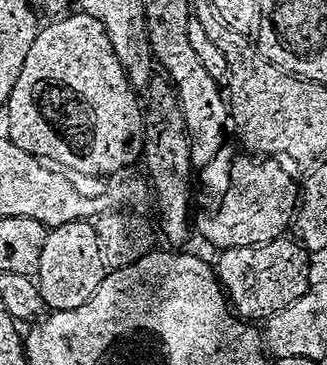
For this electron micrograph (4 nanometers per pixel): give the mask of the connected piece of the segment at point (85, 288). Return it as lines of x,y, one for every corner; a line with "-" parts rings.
90,221
70,222
48,229
37,271
39,295
48,311
81,308
81,304
97,292
97,284
101,284
104,273
103,249
99,247
99,237

